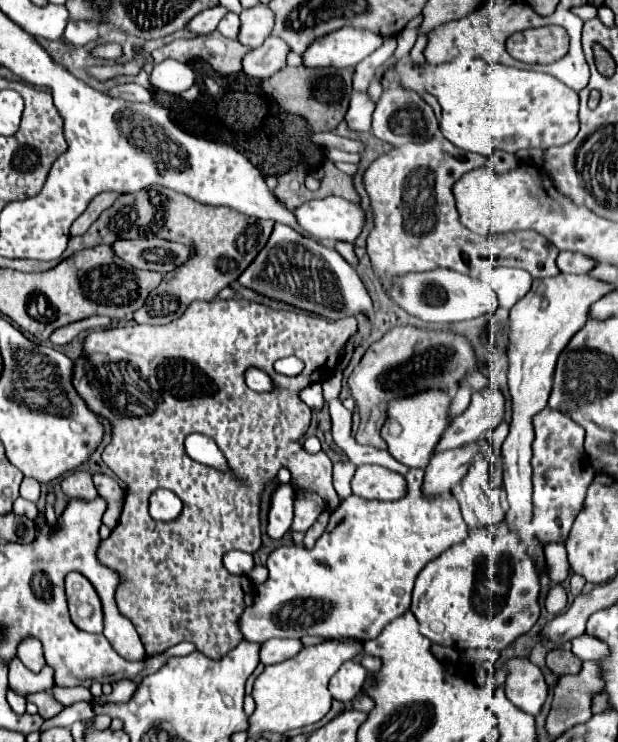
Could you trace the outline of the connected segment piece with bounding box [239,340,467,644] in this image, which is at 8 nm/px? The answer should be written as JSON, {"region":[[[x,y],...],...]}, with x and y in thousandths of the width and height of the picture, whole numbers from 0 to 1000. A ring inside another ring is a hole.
{"region":[[[561,458],[561,464],[549,474],[552,485],[547,497],[531,512],[521,515],[523,535],[531,542],[536,558],[539,593],[576,628],[615,627],[649,639],[659,647],[659,666],[639,677],[594,677],[594,671],[565,668],[536,693],[532,709],[513,728],[513,736],[506,741],[494,741],[487,736],[445,739],[432,752],[435,782],[414,791],[409,817],[400,817],[400,822],[393,822],[393,827],[387,830],[387,849],[393,854],[393,863],[400,865],[426,868],[439,860],[487,860],[487,857],[516,857],[516,860],[571,857],[584,865],[604,863],[617,854],[620,844],[626,844],[633,836],[639,836],[662,819],[672,779],[688,765],[688,760],[717,747],[733,733],[743,733],[756,725],[756,706],[746,698],[743,679],[733,666],[717,666],[704,674],[691,674],[681,666],[684,633],[652,628],[626,606],[607,601],[584,601],[568,588],[568,555],[545,539],[545,531],[553,522],[553,500],[563,493],[571,472],[574,461]],[[513,755],[529,757],[529,765],[519,763]]]}

